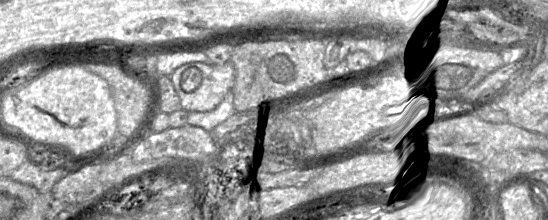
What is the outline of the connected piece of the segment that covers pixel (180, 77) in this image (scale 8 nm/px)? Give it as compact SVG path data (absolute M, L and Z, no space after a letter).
M231 61L224 64L190 62L176 68L170 80L185 111L214 110L232 89L235 69Z

